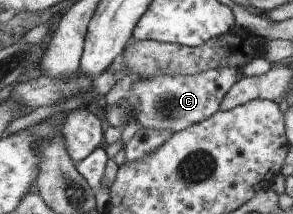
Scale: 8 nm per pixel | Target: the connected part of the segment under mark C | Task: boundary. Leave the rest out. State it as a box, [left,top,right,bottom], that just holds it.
[108,68,241,133]

